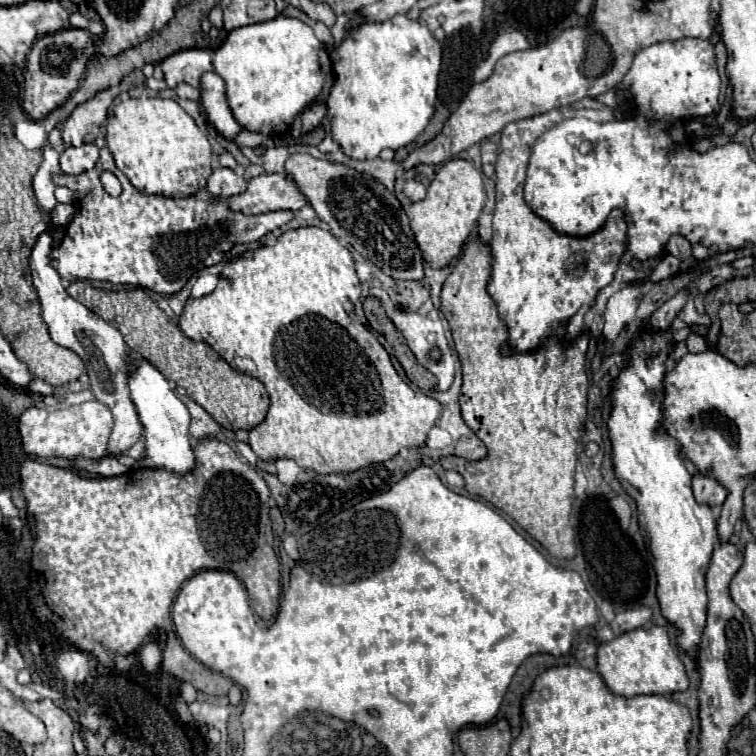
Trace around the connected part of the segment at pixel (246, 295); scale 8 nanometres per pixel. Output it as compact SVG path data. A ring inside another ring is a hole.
M299 227L299 229L293 229L293 231L285 231L273 247L259 247L255 251L245 251L239 259L235 259L235 261L231 261L223 267L223 273L221 273L219 283L217 283L213 293L205 295L201 299L189 299L185 303L183 315L179 317L181 331L193 341L203 341L203 343L211 345L211 349L217 355L221 355L235 371L247 373L247 375L259 379L261 383L265 383L265 389L271 397L271 407L269 407L269 413L267 413L265 421L249 431L249 445L257 453L259 459L267 461L267 459L289 457L289 459L295 459L297 465L301 465L303 469L313 469L317 473L351 473L351 471L357 471L357 469L367 467L371 463L383 463L383 461L391 459L393 455L397 455L401 451L401 447L421 447L421 445L425 445L427 433L431 431L431 427L441 417L441 405L433 397L427 397L423 393L415 393L397 375L395 367L389 361L389 353L383 349L383 345L377 341L377 337L365 325L361 325L357 321L357 317L353 313L353 305L360 297L361 283L355 275L353 257L349 253L349 249L341 247L339 241L329 231L325 231L321 227ZM363 363L367 365L367 369L361 367Z

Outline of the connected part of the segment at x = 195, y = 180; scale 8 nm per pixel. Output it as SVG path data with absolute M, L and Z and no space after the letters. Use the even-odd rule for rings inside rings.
M131 97L119 101L109 115L105 129L105 141L117 169L123 171L141 193L189 197L207 187L211 175L211 145L177 101L165 97Z

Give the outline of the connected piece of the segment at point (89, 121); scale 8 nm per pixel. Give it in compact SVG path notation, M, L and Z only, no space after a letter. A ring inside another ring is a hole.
M133 71L119 87L109 87L105 91L99 91L93 99L77 105L61 129L65 145L81 147L85 143L93 143L101 131L101 125L107 119L107 109L111 107L113 99L121 91L125 91L131 83L143 83L143 79L145 77L139 71Z

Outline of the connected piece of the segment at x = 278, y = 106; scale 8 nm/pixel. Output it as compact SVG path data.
M277 15L271 21L239 27L229 33L225 43L213 55L213 71L225 81L227 101L243 129L251 133L279 135L291 127L293 119L305 107L309 107L323 89L323 73L319 65L321 47L323 43L313 35L313 29L307 23L285 15Z

